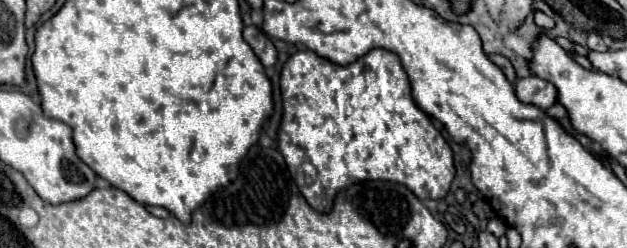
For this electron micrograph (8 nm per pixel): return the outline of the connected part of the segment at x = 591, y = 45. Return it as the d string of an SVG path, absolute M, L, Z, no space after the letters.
M590 31L590 33L588 33L586 45L588 45L588 49L592 49L592 51L606 51L606 49L608 49L606 43L604 43L604 39L602 39L600 33L596 33L596 31Z

